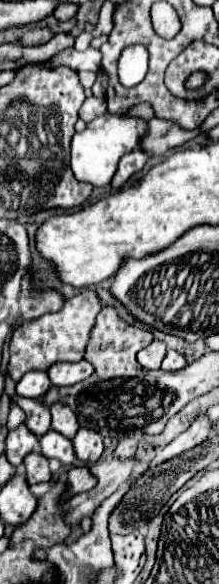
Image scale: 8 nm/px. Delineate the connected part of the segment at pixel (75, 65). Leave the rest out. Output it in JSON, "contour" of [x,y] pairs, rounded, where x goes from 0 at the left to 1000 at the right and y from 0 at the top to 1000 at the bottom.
{"contour":[[[301,82],[265,92],[247,92],[228,103],[210,106],[174,106],[155,113],[183,113],[183,116],[210,116],[210,120],[237,120],[237,116],[265,116],[265,113],[311,113],[329,120],[420,120],[420,123],[447,123],[447,106],[457,106],[457,89],[429,86],[429,82],[402,82],[384,89],[347,89],[338,82]]]}

